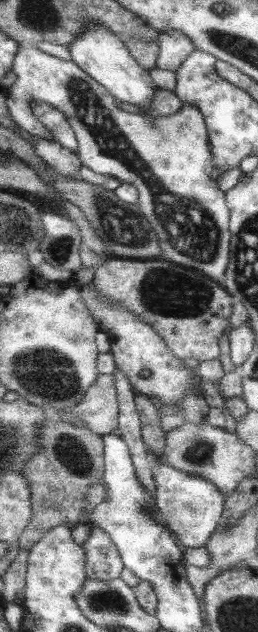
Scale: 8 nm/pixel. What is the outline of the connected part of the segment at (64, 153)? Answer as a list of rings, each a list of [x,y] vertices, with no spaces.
[[[35,136],[34,139],[36,144],[34,144],[33,148],[36,150],[36,153],[40,155],[42,161],[49,165],[55,173],[70,175],[73,179],[81,177],[81,163],[74,151],[70,151],[70,148],[60,145],[54,140],[44,140],[44,138],[37,138]]]

